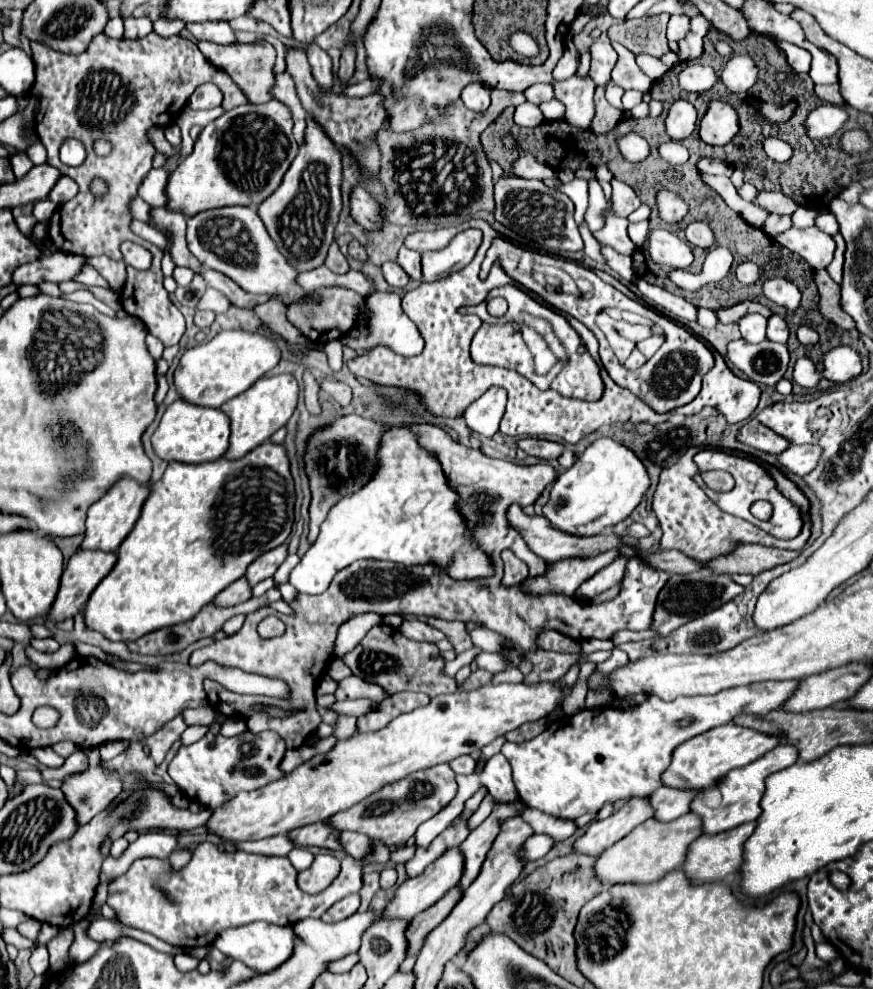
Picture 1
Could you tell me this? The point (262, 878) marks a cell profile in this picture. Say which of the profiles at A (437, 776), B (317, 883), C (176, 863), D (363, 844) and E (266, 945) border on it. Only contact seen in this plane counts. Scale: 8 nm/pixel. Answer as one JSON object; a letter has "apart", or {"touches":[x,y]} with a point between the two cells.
{"A":{"touches":[381,841]},"B":{"touches":[322,889]},"C":{"touches":[183,866]},"D":{"touches":[361,856]},"E":{"touches":[250,923]}}

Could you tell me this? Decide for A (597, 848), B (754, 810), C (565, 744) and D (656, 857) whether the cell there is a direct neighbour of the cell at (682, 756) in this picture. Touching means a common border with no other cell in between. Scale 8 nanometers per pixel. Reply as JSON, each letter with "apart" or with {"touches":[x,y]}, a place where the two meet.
{"A":"apart","B":{"touches":[748,763]},"C":{"touches":[688,739]},"D":"apart"}

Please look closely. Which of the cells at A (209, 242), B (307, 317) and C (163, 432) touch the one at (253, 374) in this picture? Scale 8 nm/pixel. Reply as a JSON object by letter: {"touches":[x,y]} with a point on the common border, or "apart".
{"A":"apart","B":"apart","C":{"touches":[199,405]}}

